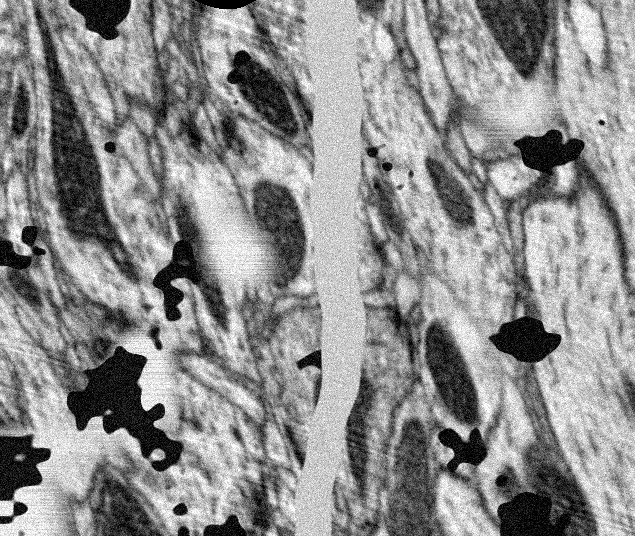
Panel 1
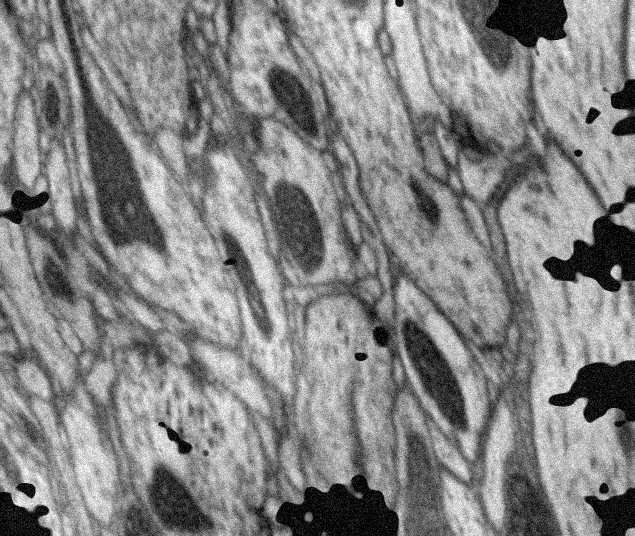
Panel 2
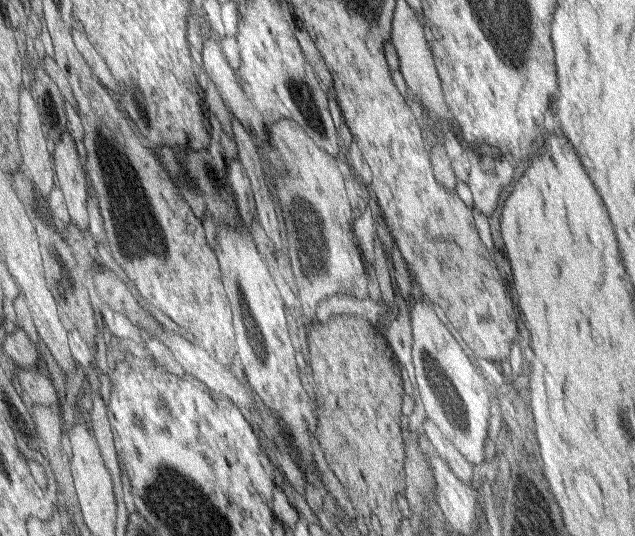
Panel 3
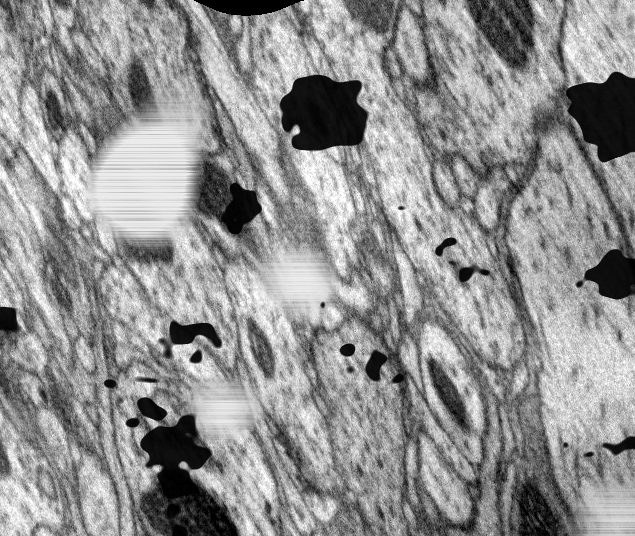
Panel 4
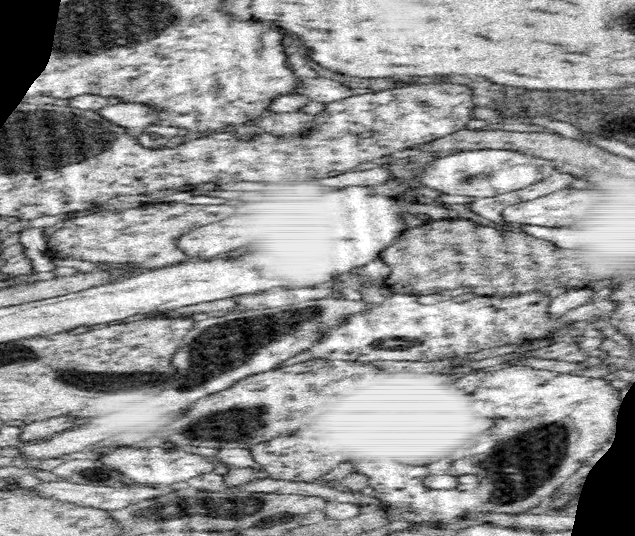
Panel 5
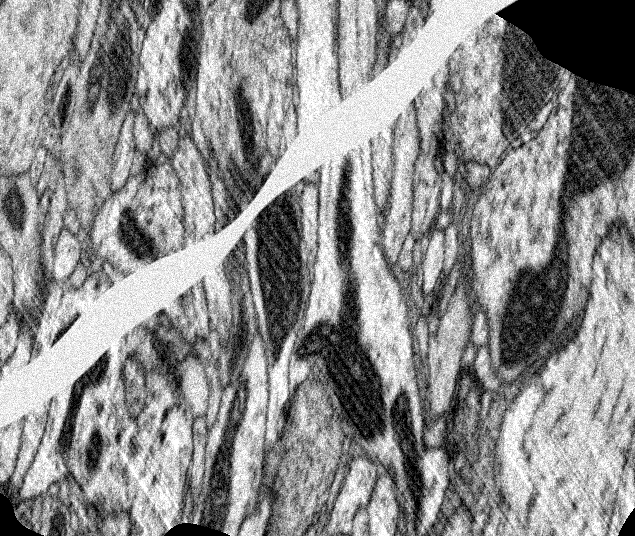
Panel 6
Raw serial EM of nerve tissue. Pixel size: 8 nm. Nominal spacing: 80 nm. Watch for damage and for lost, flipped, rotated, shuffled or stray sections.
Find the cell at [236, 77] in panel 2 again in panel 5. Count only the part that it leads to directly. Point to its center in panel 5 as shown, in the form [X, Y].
[141, 236]

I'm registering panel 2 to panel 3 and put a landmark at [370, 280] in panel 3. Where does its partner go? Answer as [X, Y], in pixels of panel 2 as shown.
[363, 270]

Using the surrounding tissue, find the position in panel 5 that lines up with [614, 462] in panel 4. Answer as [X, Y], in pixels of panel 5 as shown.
[588, 39]

